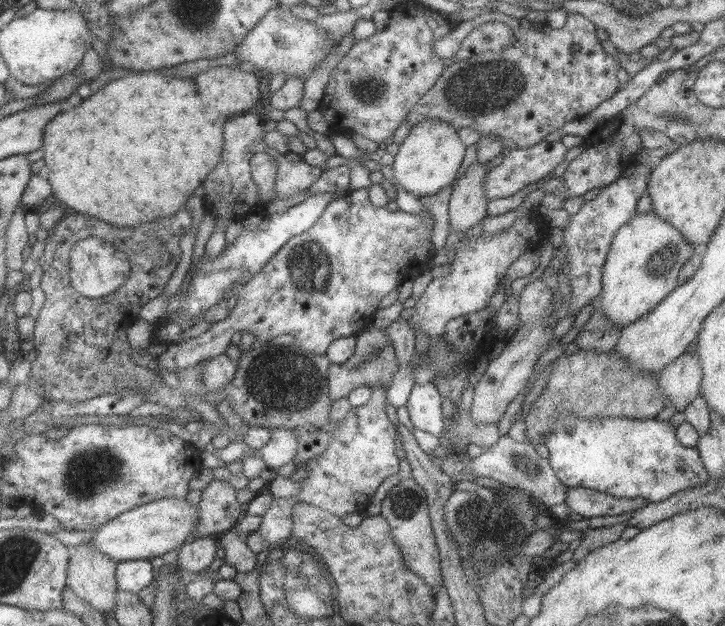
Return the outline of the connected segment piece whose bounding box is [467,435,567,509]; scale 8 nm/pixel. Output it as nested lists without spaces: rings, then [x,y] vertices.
[[[508,435],[501,436],[496,444],[484,450],[480,456],[474,459],[468,458],[467,467],[476,478],[478,476],[491,478],[496,488],[524,489],[527,494],[549,509],[566,500],[567,486],[562,484],[562,481],[555,475],[549,459],[543,458],[528,440],[518,442]]]

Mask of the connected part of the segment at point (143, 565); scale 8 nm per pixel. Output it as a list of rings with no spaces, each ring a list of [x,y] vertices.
[[[149,559],[119,562],[115,575],[118,588],[133,593],[140,592],[156,579]]]

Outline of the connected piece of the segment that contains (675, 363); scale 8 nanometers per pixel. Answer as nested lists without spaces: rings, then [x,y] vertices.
[[[692,352],[672,360],[659,375],[659,387],[667,396],[667,405],[676,406],[678,411],[687,407],[693,398],[701,394],[703,386],[702,364]]]

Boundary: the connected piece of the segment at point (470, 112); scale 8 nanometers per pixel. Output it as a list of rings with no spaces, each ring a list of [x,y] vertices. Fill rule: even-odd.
[[[485,10],[477,17],[478,20],[482,23],[487,21],[499,21],[512,28],[512,36],[509,43],[504,47],[504,50],[499,53],[485,52],[484,54],[474,54],[469,59],[455,60],[450,66],[447,66],[444,69],[442,76],[436,81],[436,84],[426,92],[426,94],[420,99],[420,102],[418,102],[411,112],[408,113],[407,120],[405,122],[409,122],[412,127],[415,127],[423,120],[440,119],[444,122],[452,123],[459,129],[470,126],[474,128],[474,130],[478,131],[482,137],[486,135],[496,135],[503,142],[504,147],[510,147],[512,150],[530,148],[544,140],[548,132],[554,132],[555,130],[558,130],[558,128],[562,128],[562,126],[564,126],[568,121],[587,116],[588,113],[592,112],[592,110],[594,110],[601,102],[608,100],[611,96],[614,96],[618,90],[620,90],[621,84],[616,77],[616,72],[618,72],[620,62],[616,55],[607,52],[604,47],[602,47],[600,39],[598,39],[598,36],[596,35],[597,27],[594,24],[590,22],[588,18],[582,16],[582,14],[574,14],[575,12],[571,13],[572,14],[568,14],[567,16],[566,24],[564,24],[561,29],[554,30],[554,28],[551,28],[542,18],[534,24],[529,22],[526,17],[522,19],[511,18],[500,11]],[[574,45],[578,46],[578,51],[576,51],[576,53],[571,52],[571,47]]]

